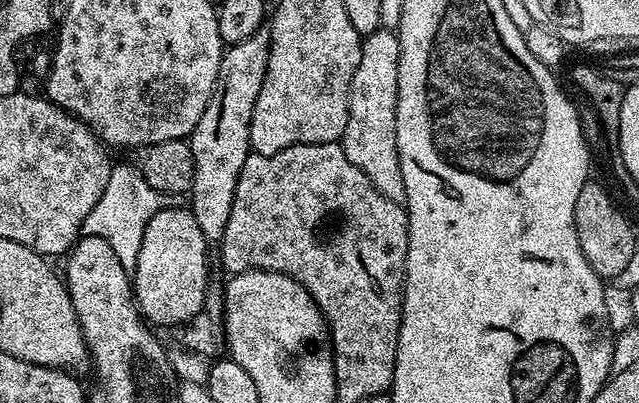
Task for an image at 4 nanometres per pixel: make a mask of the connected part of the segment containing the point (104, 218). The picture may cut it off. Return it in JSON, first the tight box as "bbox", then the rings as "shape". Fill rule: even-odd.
{"bbox":[82,164,167,271],"shape":[[[115,164],[110,170],[108,187],[104,187],[104,195],[100,195],[100,203],[88,211],[88,219],[84,219],[82,233],[87,237],[99,237],[116,251],[116,259],[127,271],[133,270],[136,259],[140,255],[140,243],[144,239],[144,227],[167,204],[167,194],[148,187],[141,168],[134,165]]]}

